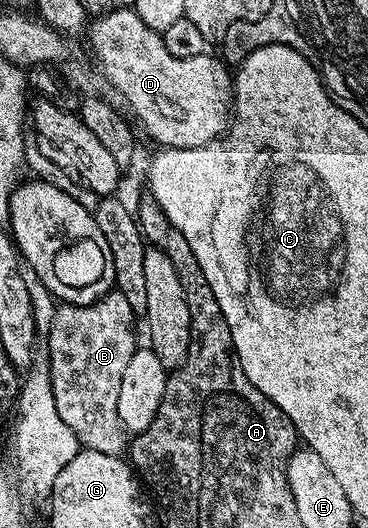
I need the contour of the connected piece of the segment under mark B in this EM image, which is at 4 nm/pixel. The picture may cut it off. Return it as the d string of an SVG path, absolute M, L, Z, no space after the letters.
M116 289L108 291L102 299L91 305L58 306L53 315L53 324L49 327L49 388L53 391L55 409L62 421L77 435L77 442L82 448L108 455L120 456L125 447L127 432L121 426L119 409L119 385L123 373L127 370L127 361L131 361L133 352L139 343L133 336L133 307L129 304L130 296Z

